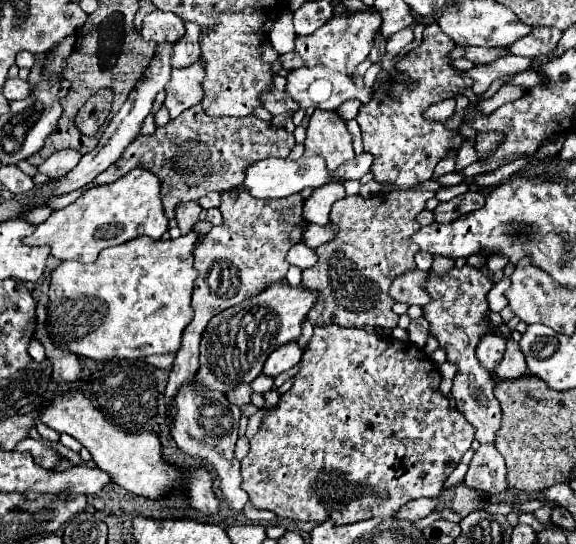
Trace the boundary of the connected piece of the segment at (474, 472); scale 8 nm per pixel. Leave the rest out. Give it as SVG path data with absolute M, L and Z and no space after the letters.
M479 446L469 464L465 486L473 490L483 490L489 496L509 490L505 476L505 460L495 450L495 446Z

